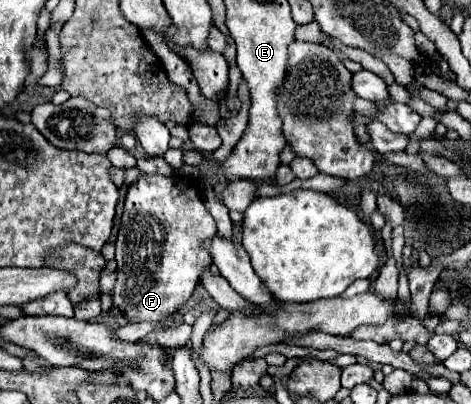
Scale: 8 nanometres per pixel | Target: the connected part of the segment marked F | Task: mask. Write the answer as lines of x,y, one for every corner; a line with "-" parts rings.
142,174
126,194
116,240
118,278
112,290
112,308
120,310
130,324
158,324
170,318
192,296
202,268
212,264
200,242
214,234
214,218
206,212
196,182
180,176

